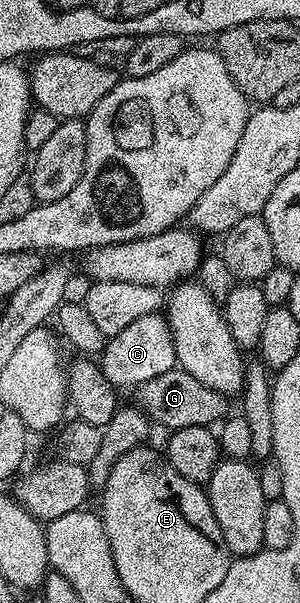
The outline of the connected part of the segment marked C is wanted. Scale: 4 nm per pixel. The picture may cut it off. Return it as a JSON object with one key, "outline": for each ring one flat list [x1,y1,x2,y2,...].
{"outline":[[157,312,143,314,143,318,135,318,131,326,106,339,105,347,99,353,99,367,107,382,117,390,136,390,142,384,151,382,151,378,159,378,159,374,167,374,167,370,176,368,177,355,168,319]]}

